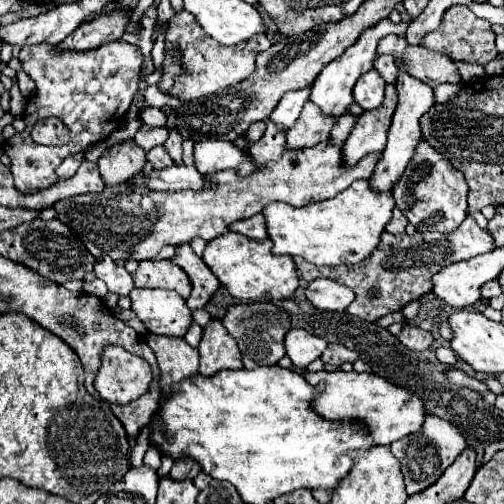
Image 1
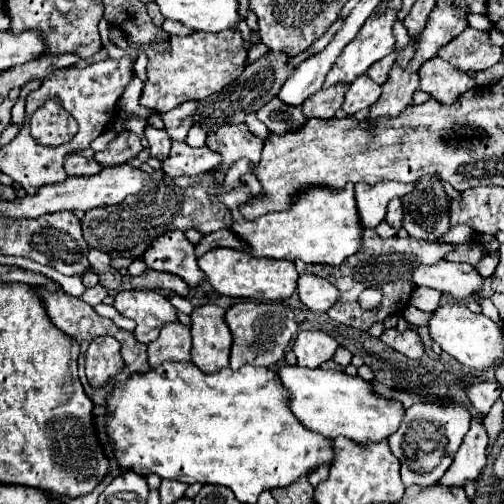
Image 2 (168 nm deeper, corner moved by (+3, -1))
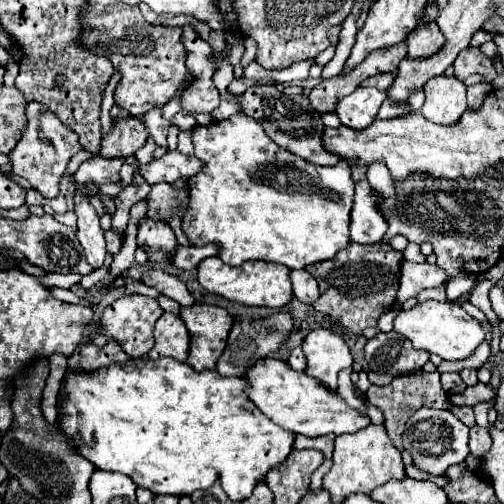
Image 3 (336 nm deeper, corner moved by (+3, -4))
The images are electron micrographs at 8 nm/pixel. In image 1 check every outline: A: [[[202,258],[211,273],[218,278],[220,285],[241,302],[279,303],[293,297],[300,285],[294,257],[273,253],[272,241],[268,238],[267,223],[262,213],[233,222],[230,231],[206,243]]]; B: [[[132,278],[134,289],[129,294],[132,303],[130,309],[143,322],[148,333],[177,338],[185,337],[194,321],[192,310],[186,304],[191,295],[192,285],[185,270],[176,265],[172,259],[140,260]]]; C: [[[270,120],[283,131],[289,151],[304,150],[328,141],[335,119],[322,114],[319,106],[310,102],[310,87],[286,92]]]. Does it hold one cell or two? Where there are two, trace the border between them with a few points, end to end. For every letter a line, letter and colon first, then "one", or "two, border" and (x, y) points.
A: two, border (230, 231), (237, 231), (255, 239), (267, 238)
B: two, border (134, 288), (170, 289), (178, 293), (185, 301)
C: two, border (309, 101), (302, 106), (294, 123), (284, 132)

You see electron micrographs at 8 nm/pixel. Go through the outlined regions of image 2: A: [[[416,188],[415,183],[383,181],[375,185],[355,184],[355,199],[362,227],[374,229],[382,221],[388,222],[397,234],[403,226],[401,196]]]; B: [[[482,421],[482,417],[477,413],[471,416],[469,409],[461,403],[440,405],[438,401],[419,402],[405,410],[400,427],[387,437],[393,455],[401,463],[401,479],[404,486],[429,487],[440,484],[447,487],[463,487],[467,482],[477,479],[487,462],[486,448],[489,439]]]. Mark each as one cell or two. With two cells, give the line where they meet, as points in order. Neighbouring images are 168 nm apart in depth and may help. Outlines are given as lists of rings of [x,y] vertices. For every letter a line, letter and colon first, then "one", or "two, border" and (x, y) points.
A: two, border (400, 196), (396, 196), (387, 204), (385, 220)
B: two, border (471, 416), (469, 429), (463, 436), (453, 461), (439, 479), (439, 483)

